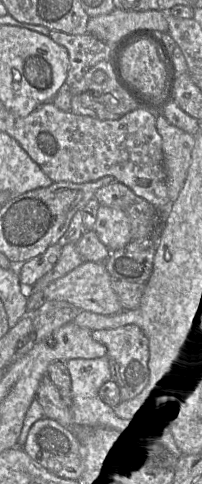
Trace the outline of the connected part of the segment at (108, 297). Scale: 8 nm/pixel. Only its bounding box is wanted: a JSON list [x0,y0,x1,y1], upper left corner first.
[44,261,123,315]

